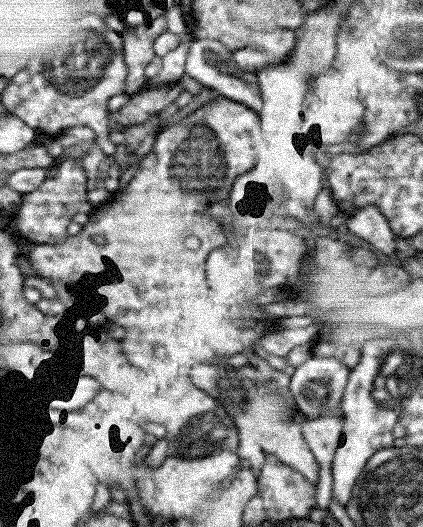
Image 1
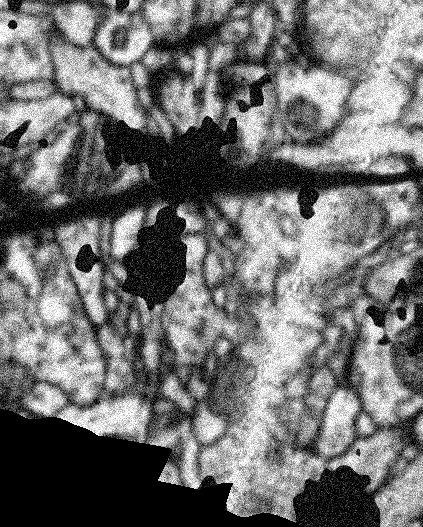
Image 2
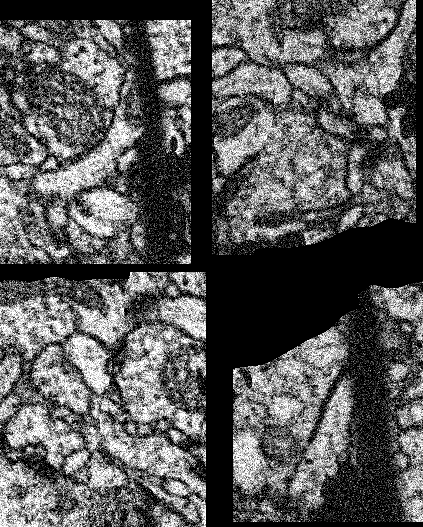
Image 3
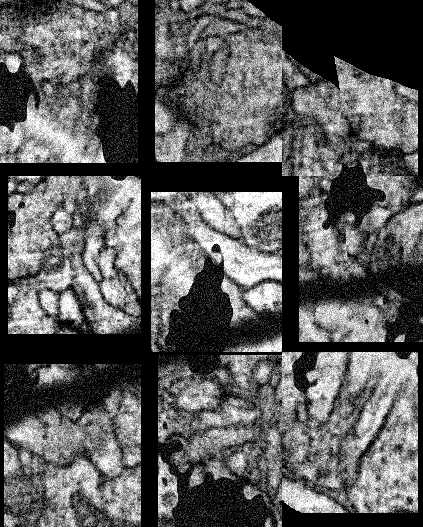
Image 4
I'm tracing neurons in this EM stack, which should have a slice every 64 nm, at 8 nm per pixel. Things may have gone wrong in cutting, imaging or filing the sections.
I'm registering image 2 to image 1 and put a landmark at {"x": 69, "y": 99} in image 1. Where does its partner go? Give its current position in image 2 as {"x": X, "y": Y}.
{"x": 389, "y": 353}

